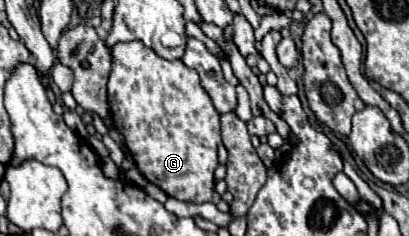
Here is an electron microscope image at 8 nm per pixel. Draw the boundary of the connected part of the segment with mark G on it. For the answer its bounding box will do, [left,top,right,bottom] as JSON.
[108,41,220,203]

